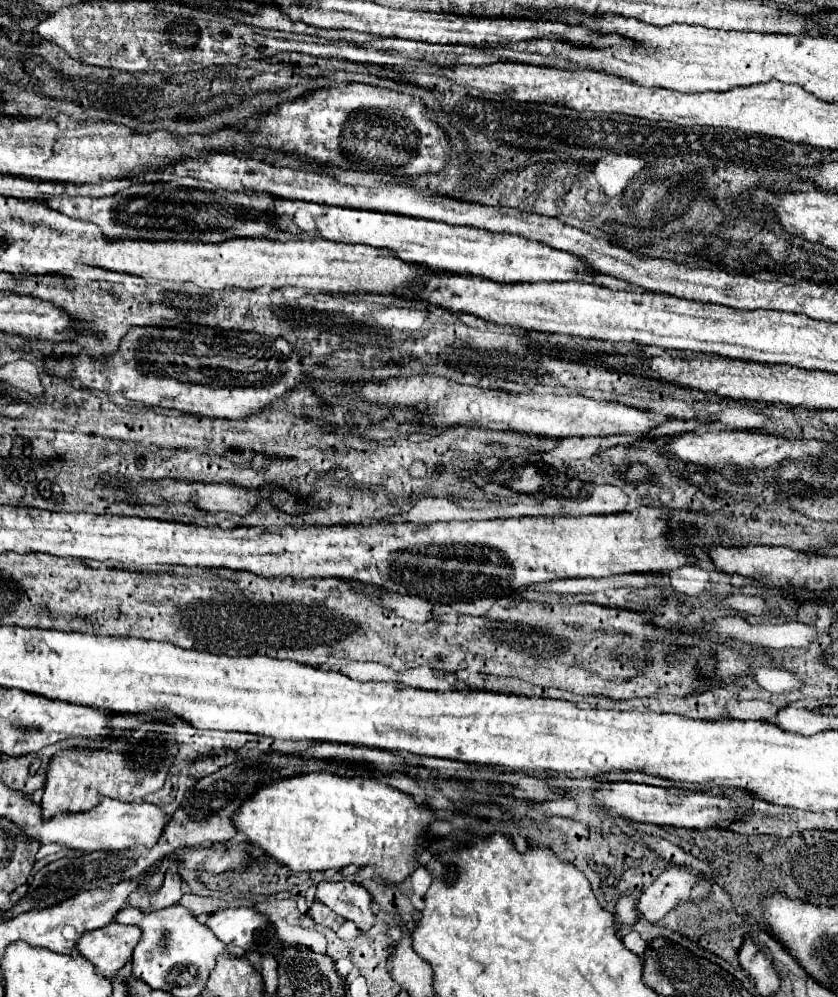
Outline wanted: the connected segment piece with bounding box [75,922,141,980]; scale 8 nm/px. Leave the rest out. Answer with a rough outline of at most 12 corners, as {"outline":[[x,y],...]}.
{"outline":[[111,922],[77,952],[111,980],[133,954],[137,926]]}

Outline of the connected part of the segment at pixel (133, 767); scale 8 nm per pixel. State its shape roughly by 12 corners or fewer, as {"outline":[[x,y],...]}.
{"outline":[[145,722],[107,750],[67,750],[41,814],[139,802],[163,788],[175,730]]}

